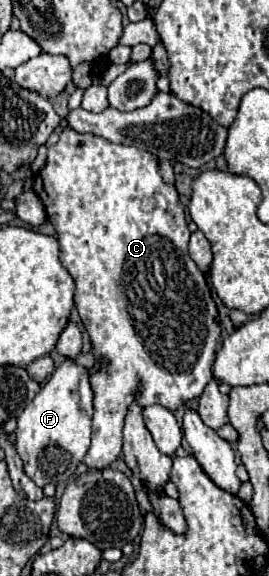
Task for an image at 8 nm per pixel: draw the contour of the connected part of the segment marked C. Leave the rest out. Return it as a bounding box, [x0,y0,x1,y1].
[34,128,220,470]

